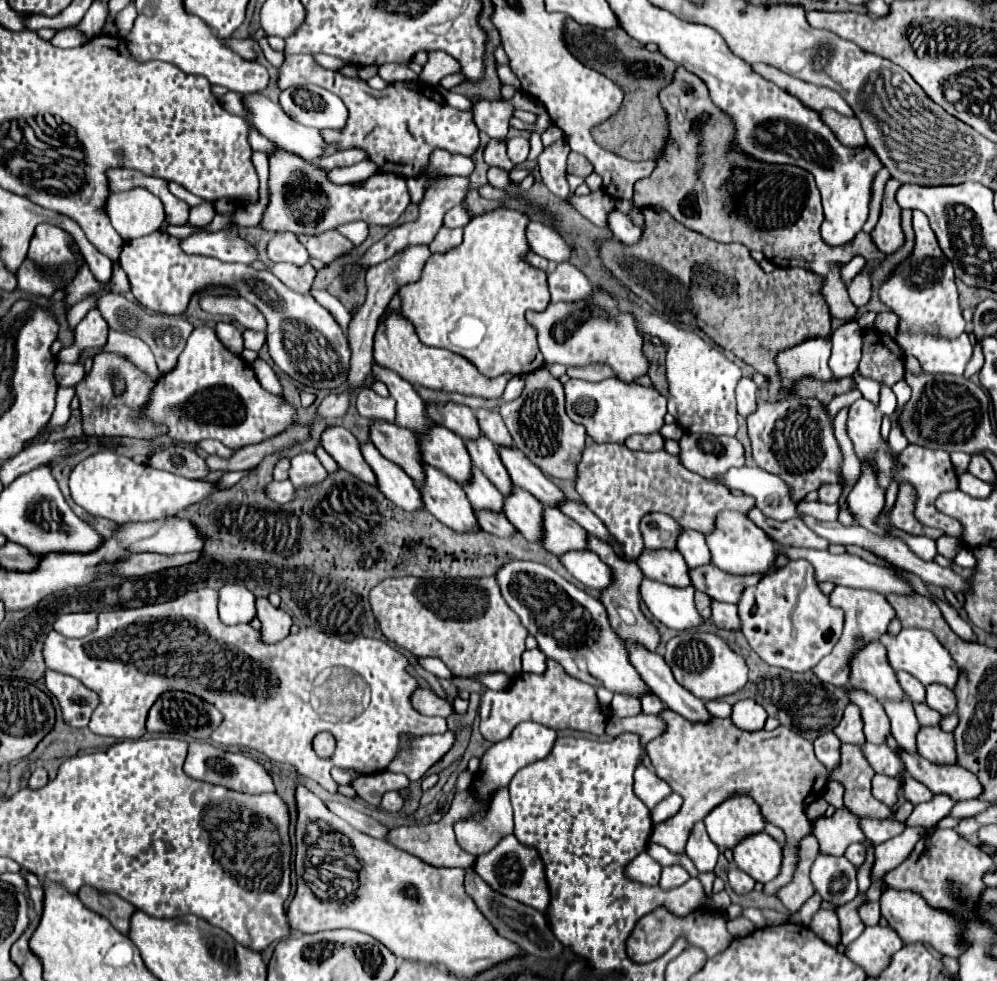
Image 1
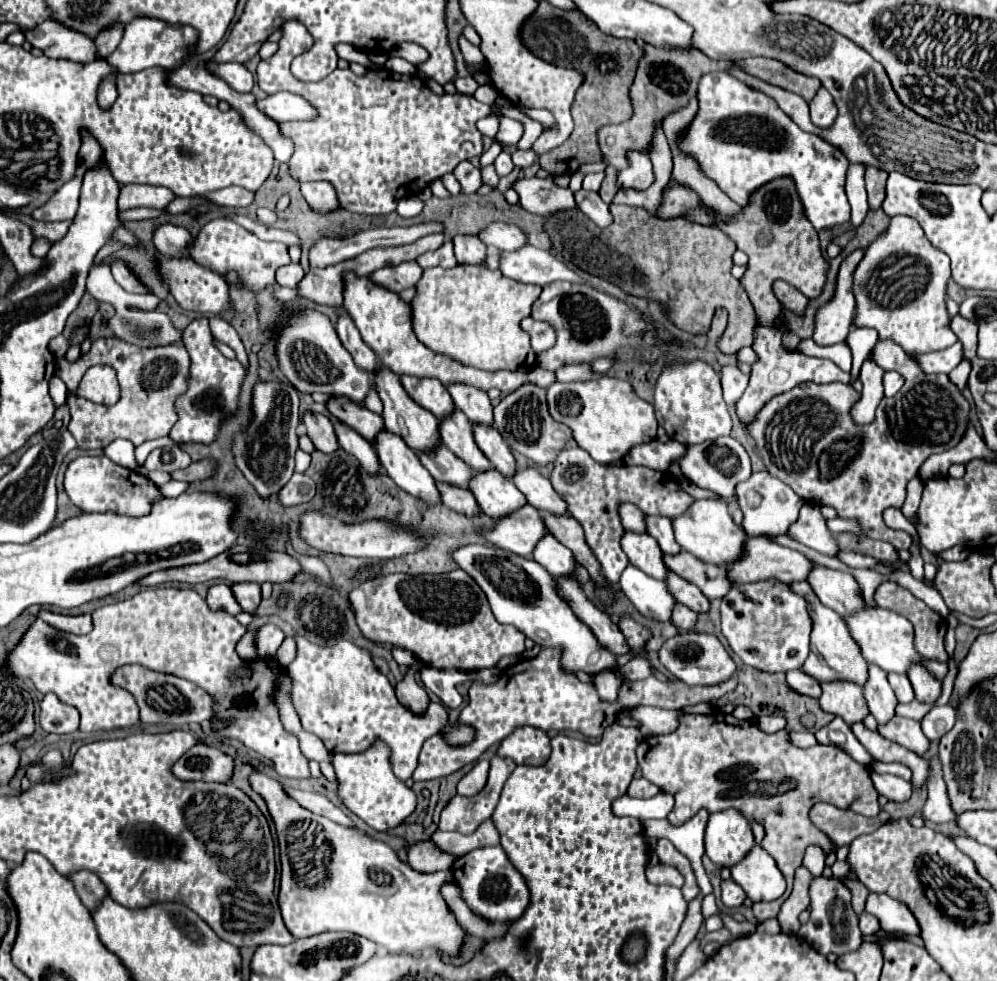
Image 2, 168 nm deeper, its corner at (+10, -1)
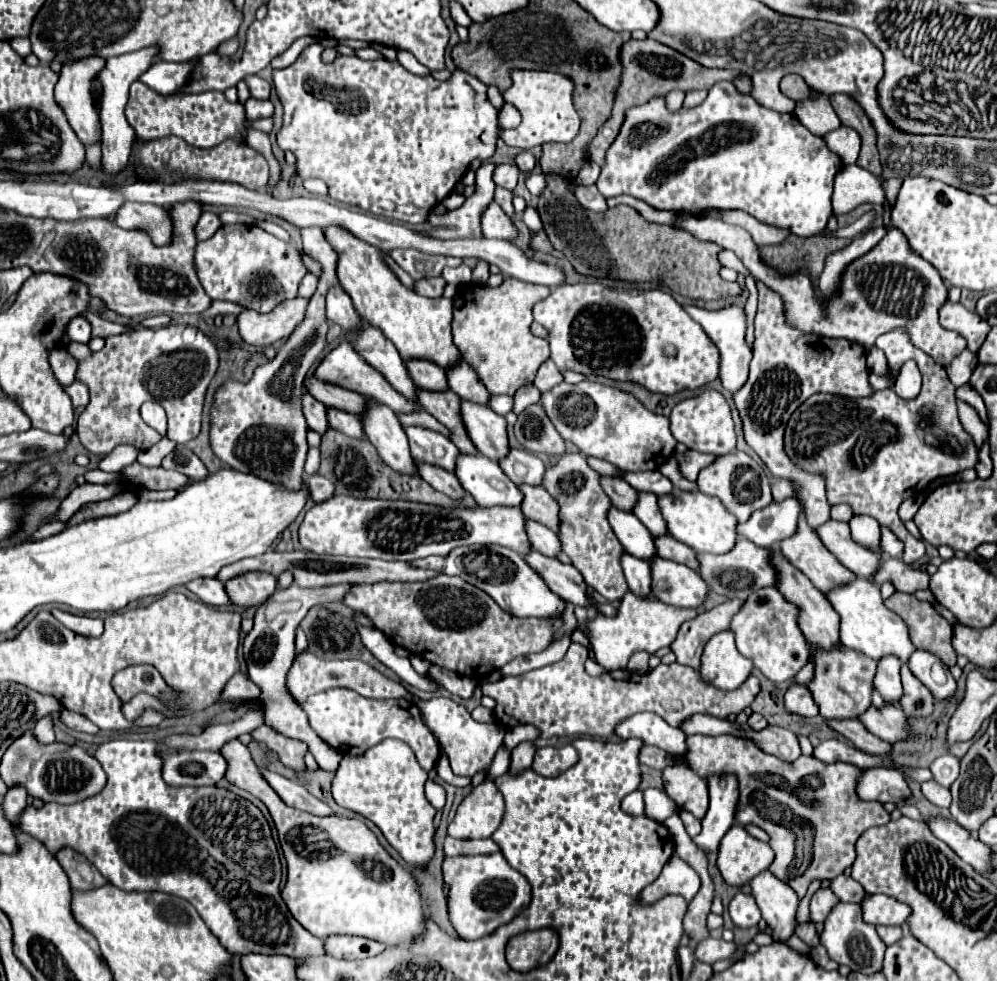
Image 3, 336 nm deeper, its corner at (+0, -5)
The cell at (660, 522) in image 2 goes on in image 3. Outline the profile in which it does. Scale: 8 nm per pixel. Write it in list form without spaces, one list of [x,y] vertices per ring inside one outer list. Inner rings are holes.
[[[640,493],[640,501],[636,503],[634,515],[644,523],[644,527],[652,533],[652,537],[668,535],[666,521],[658,507],[658,497],[654,493]]]

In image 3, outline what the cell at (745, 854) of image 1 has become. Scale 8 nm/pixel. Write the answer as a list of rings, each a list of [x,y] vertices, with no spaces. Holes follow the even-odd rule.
[[[770,869],[756,875],[750,881],[750,887],[752,897],[762,911],[762,919],[772,927],[772,939],[788,941],[788,937],[794,933],[798,909],[798,895],[794,889],[774,877]]]

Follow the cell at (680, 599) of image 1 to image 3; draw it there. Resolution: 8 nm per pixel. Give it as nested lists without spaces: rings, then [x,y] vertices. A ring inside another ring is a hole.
[[[624,553],[622,569],[628,581],[628,587],[638,597],[652,597],[652,571],[650,563],[644,563],[628,553]]]

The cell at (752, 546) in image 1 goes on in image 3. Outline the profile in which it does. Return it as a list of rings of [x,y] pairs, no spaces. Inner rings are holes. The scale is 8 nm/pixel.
[[[700,491],[678,493],[676,501],[672,501],[670,497],[662,497],[658,501],[658,505],[660,505],[660,511],[664,515],[670,535],[674,539],[678,539],[680,543],[692,547],[696,553],[722,555],[722,553],[728,553],[738,541],[738,533],[736,533],[738,521],[736,521],[736,517],[732,517],[732,513],[728,513],[724,509],[722,501],[716,497],[708,497]]]

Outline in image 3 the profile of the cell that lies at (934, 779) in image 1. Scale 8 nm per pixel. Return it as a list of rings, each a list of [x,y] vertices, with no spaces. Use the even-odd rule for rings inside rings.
[[[858,719],[852,721],[828,721],[834,731],[842,733],[846,739],[850,739],[858,749],[872,753],[872,755],[890,755],[892,753],[892,743],[878,739],[872,735]]]

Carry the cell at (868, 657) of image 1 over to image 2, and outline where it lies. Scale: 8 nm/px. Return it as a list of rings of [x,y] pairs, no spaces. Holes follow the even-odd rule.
[[[800,581],[800,583],[790,585],[790,589],[794,589],[794,593],[798,593],[800,597],[806,599],[808,611],[810,611],[810,617],[812,617],[812,641],[810,641],[810,655],[808,655],[808,659],[802,665],[804,673],[814,677],[816,681],[842,679],[842,681],[854,681],[858,685],[864,685],[866,683],[866,675],[868,675],[868,671],[866,671],[868,665],[866,665],[862,653],[858,651],[858,645],[850,637],[844,619],[838,613],[834,613],[832,609],[824,607],[818,601],[818,597],[814,595],[814,591],[812,591],[812,587],[808,583]]]

